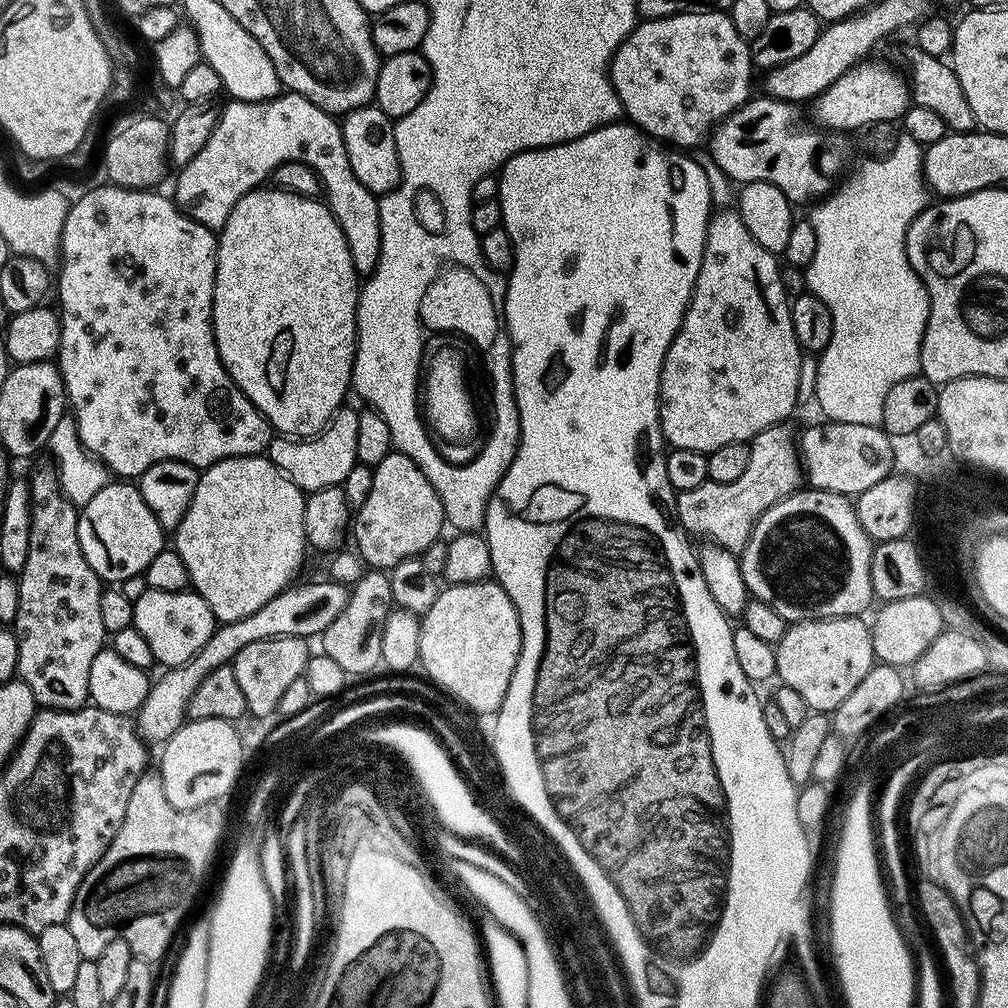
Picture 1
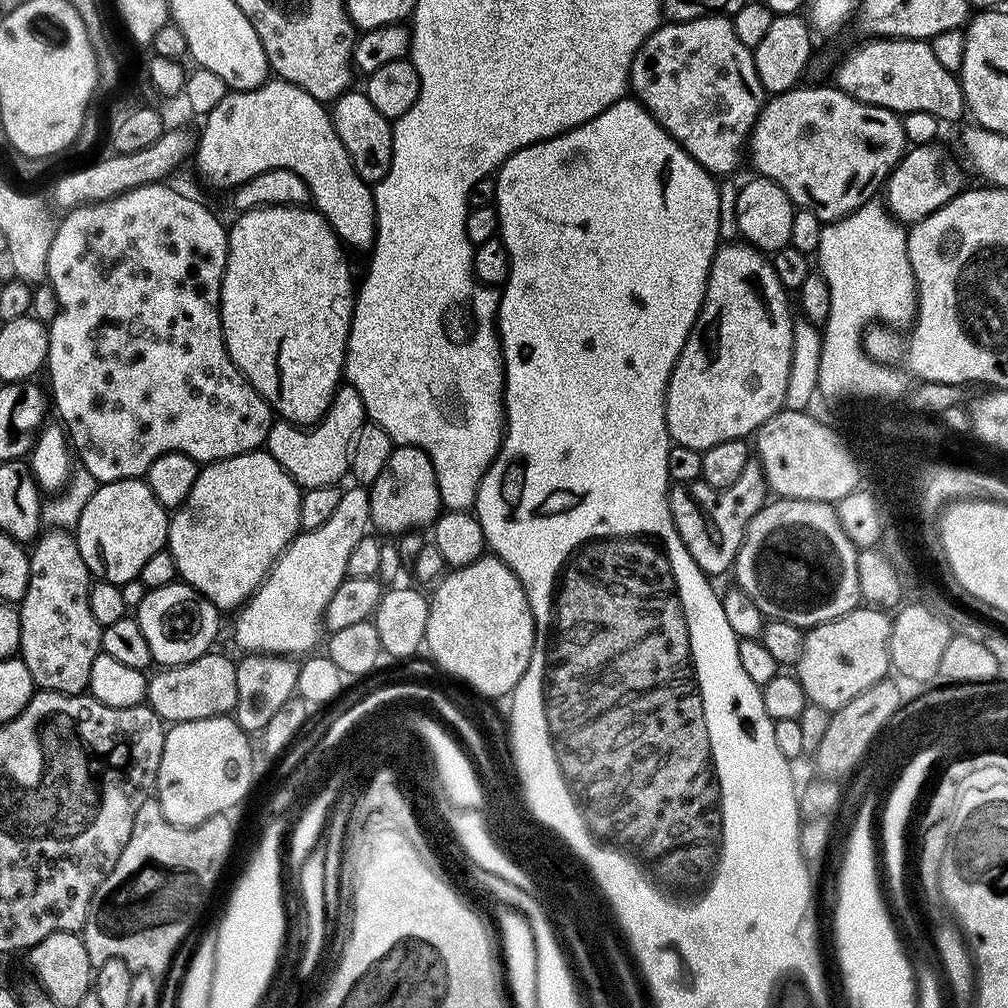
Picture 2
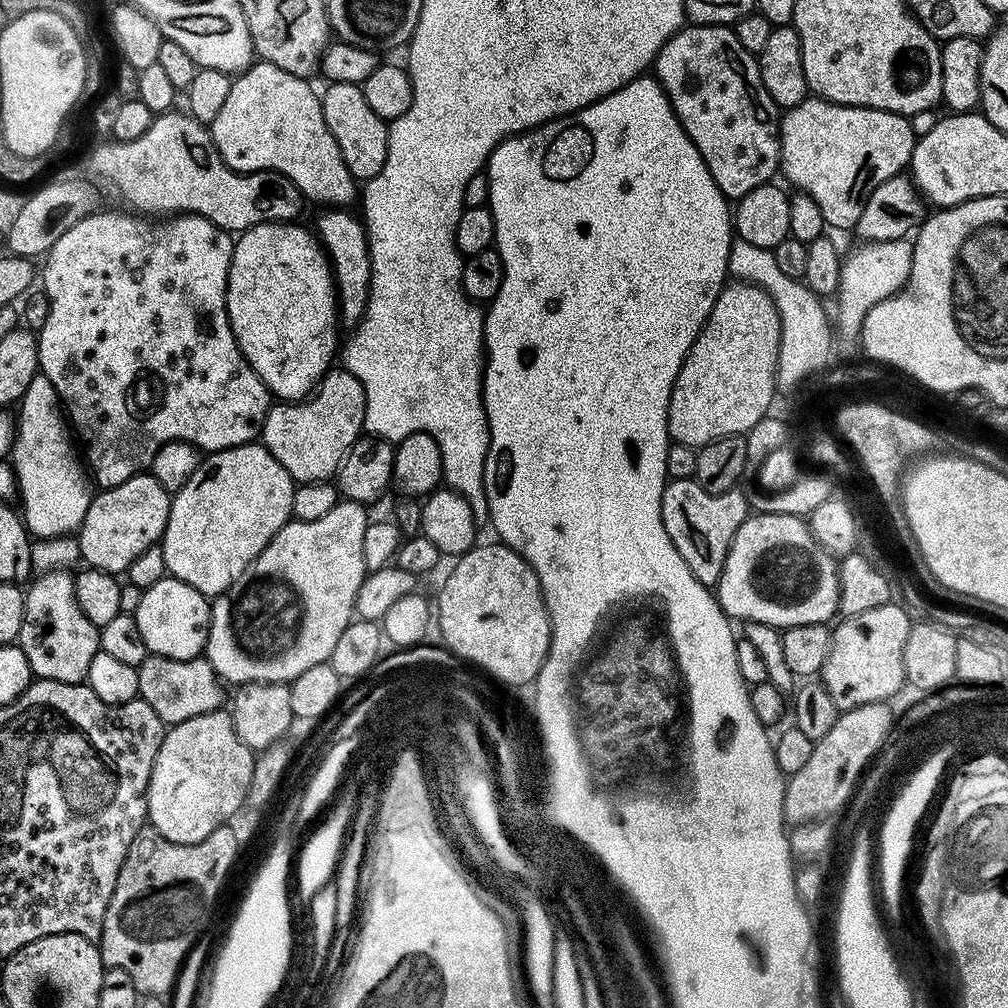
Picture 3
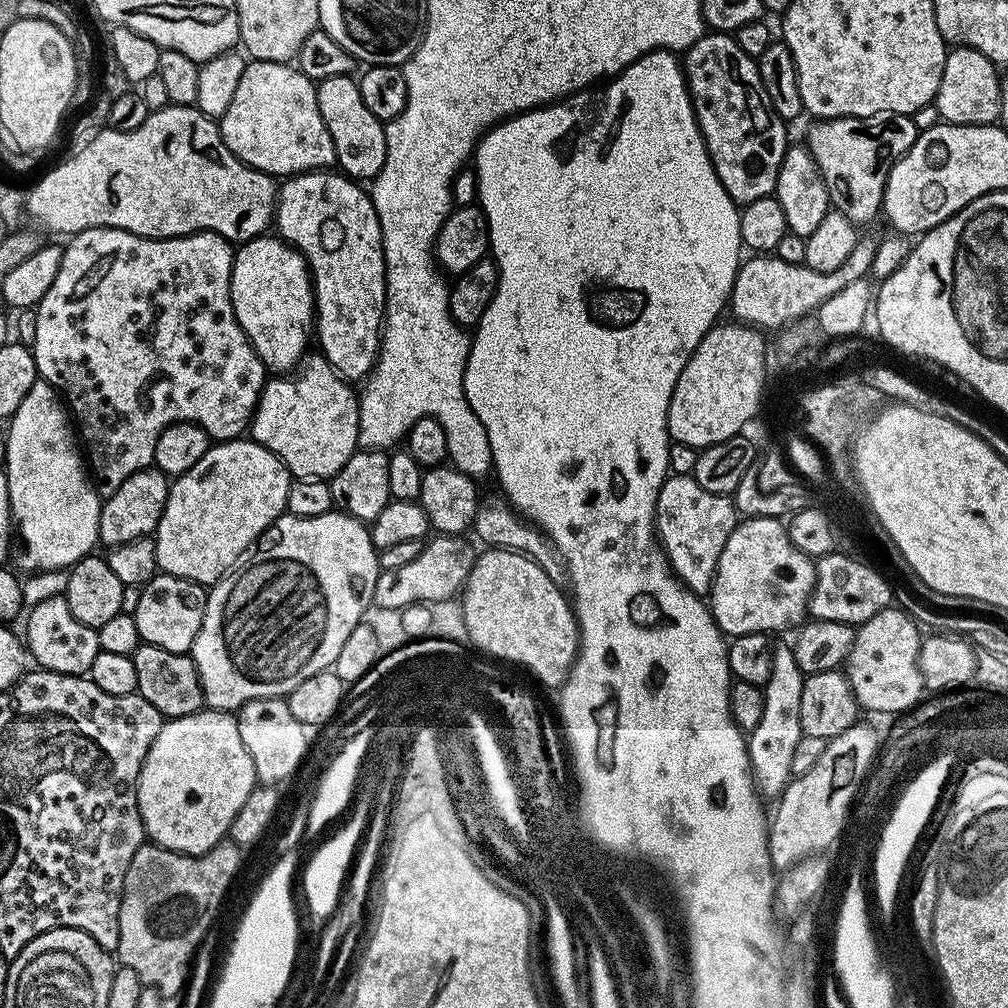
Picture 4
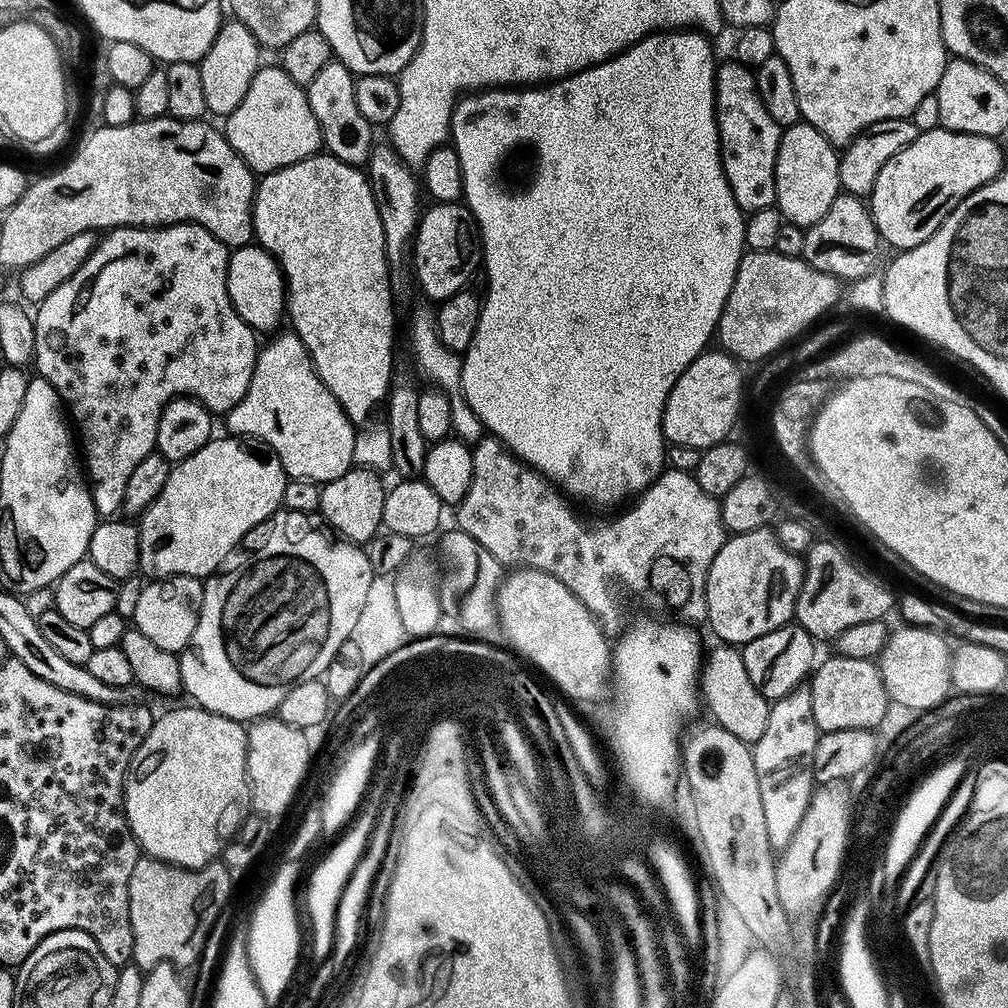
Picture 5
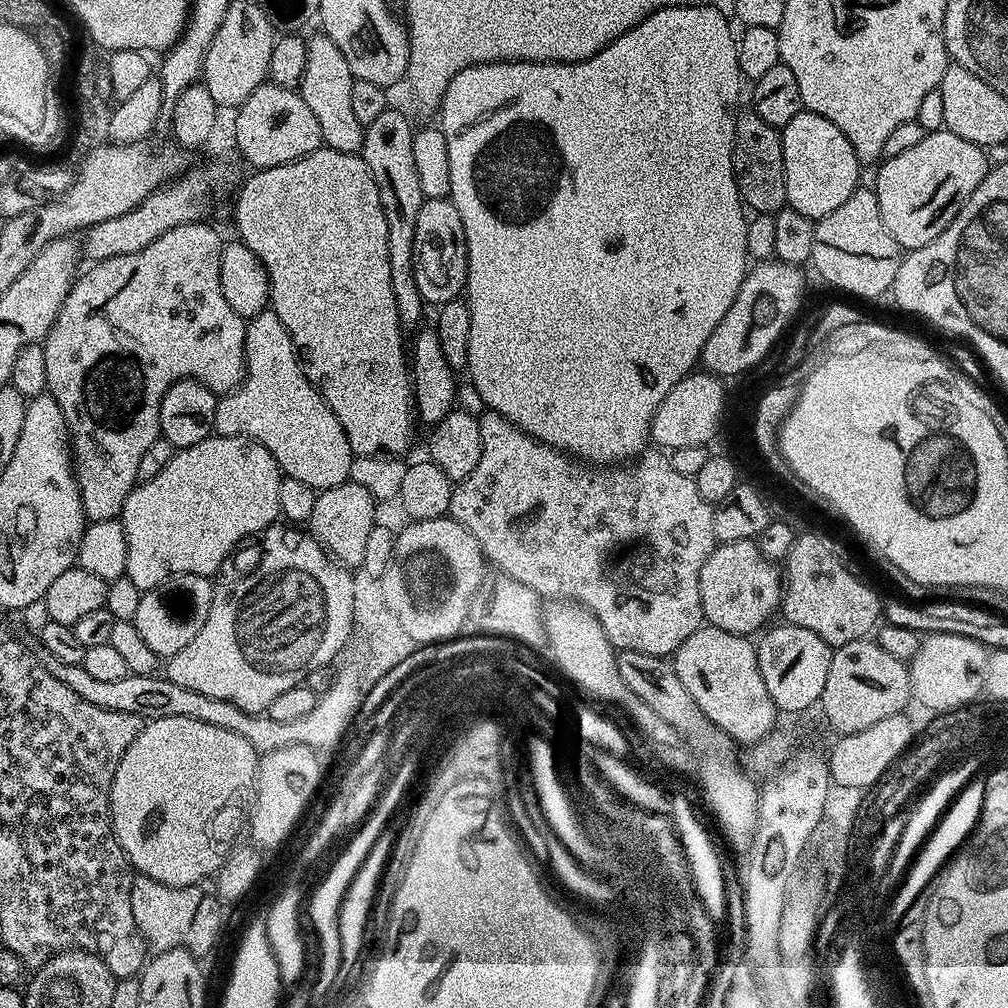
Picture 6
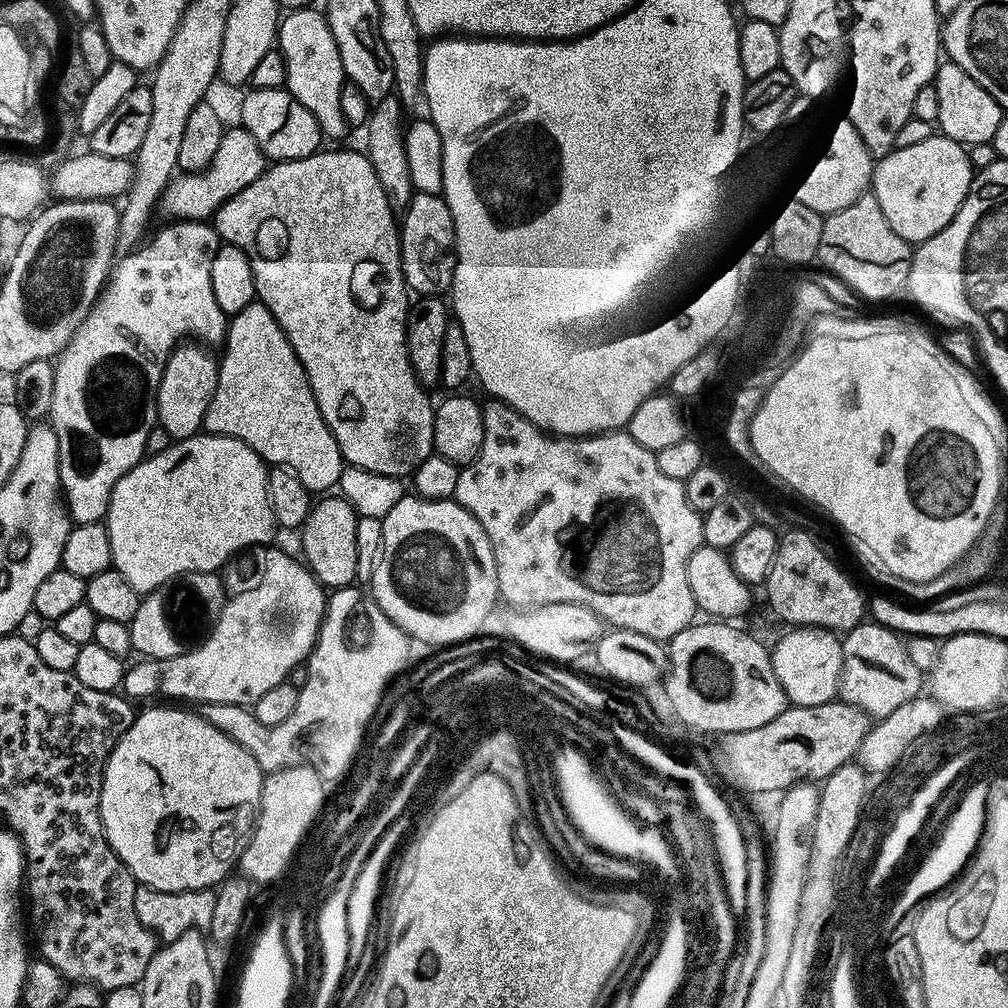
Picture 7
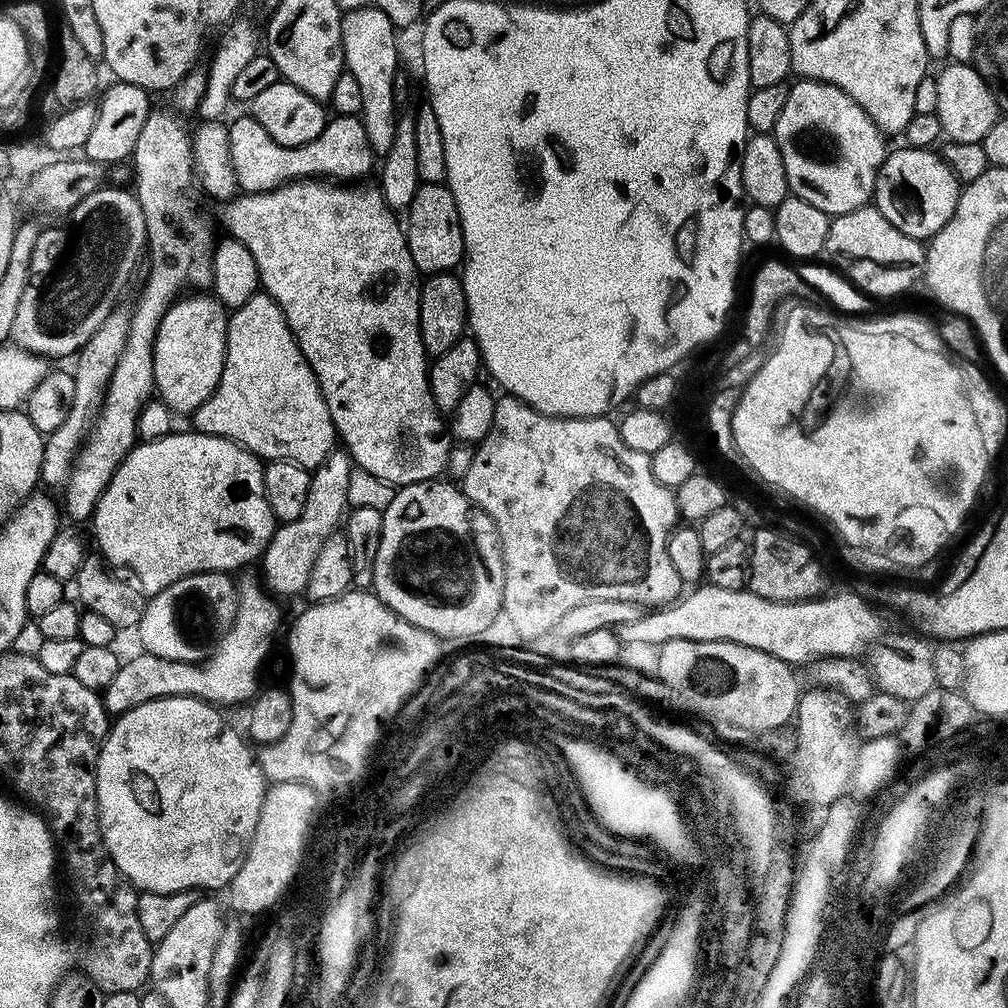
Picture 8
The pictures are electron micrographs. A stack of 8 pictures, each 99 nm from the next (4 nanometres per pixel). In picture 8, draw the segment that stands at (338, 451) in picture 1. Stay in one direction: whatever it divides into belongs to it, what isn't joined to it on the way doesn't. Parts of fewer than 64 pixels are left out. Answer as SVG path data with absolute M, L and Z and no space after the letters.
M267 294L250 297L244 305L229 315L222 378L214 394L210 394L210 398L206 398L206 402L202 402L200 409L194 413L195 420L195 431L234 440L264 462L289 460L298 462L306 469L315 470L334 450L338 440L336 427L322 398L318 378L314 370L310 370L282 310Z

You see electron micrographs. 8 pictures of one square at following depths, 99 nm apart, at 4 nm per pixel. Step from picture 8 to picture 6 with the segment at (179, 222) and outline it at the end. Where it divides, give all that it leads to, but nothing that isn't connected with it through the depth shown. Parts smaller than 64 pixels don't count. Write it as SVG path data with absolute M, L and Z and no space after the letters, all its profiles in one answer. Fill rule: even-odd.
M208 222L183 224L150 242L142 250L134 254L122 254L118 258L106 258L101 264L92 264L89 272L79 277L72 289L68 291L66 302L52 324L48 335L44 337L44 353L46 354L46 382L47 391L56 399L56 405L64 416L67 435L70 437L70 467L76 478L76 485L80 491L80 501L84 507L84 519L88 522L102 522L115 520L120 515L120 508L124 499L136 487L138 481L138 462L142 462L142 454L150 450L150 446L160 436L160 403L166 390L179 380L197 380L205 384L211 392L223 394L231 392L240 385L246 371L246 320L239 316L234 308L226 302L222 294L222 278L220 277L220 250L222 239ZM128 371L132 371L132 376ZM133 380L136 385L128 392L128 383Z

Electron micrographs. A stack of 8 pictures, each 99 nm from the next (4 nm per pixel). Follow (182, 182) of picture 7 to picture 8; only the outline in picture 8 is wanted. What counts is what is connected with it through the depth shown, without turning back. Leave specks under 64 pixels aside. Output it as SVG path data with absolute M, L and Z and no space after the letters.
M251 114L240 116L228 124L230 134L230 158L236 171L236 183L245 193L268 192L292 180L305 178L327 178L332 182L356 182L372 168L374 153L364 122L359 116L333 115L325 123L322 134L314 142L302 146L282 146L262 130L256 117Z

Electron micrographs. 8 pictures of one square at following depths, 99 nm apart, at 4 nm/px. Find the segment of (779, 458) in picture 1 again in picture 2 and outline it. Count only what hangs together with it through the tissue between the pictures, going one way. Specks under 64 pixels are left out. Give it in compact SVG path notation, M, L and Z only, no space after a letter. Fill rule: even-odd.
M749 462L742 470L742 478L729 488L711 488L703 482L673 483L668 493L668 505L678 526L678 534L690 550L690 558L698 562L705 576L717 578L724 571L731 569L736 556L744 545L744 535L748 523L762 510L769 499L770 489L764 479L764 469L759 463ZM768 496L768 497L767 497Z

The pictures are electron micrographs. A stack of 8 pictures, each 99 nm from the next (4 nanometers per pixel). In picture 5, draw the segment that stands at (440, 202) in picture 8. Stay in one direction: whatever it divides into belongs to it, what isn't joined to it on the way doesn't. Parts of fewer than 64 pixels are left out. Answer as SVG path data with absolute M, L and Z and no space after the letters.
M439 202L431 205L433 208L426 207L419 217L419 224L416 227L414 239L414 258L416 254L416 268L414 264L414 276L418 281L418 288L425 292L433 302L439 302L458 294L463 288L469 287L472 275L476 268L482 264L482 245L480 242L480 226L476 222L476 215L468 209L468 205L463 202L454 204L441 204Z

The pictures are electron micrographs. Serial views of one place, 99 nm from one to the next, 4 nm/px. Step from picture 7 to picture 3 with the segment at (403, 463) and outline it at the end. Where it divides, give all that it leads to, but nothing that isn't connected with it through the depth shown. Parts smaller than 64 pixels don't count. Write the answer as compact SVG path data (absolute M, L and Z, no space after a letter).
M324 210L316 220L315 235L318 237L323 249L328 253L332 265L332 274L336 282L336 295L338 297L338 315L345 325L355 326L364 317L368 305L368 291L372 285L372 263L368 253L368 234L364 221L359 215L351 216L348 210Z

